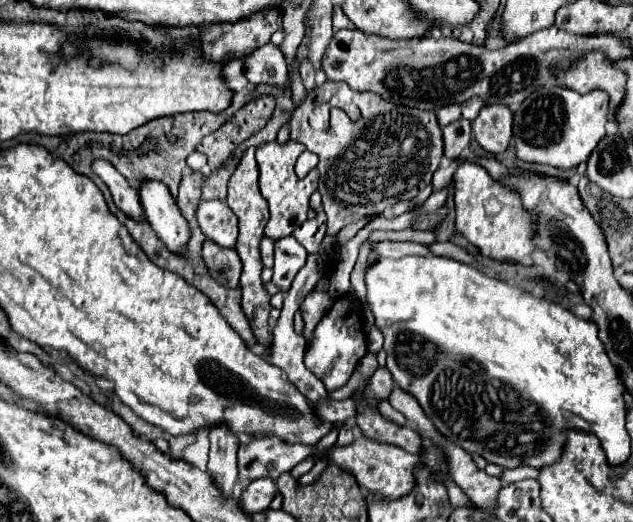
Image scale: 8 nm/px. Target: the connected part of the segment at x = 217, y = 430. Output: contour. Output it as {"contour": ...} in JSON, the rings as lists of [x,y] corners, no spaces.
{"contour":[[[215,425],[209,431],[209,441],[211,449],[207,471],[213,473],[215,481],[229,497],[233,491],[233,483],[237,481],[237,449],[241,439],[233,431],[229,431],[227,425]]]}

